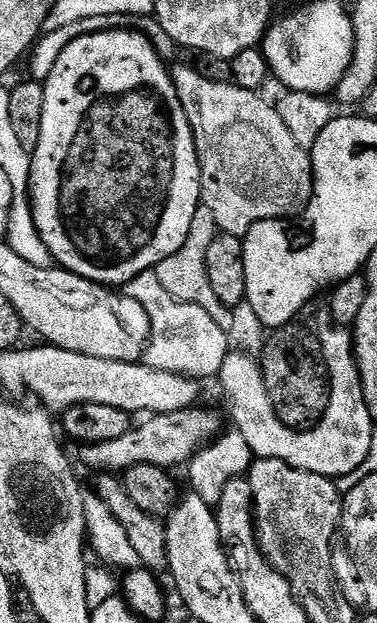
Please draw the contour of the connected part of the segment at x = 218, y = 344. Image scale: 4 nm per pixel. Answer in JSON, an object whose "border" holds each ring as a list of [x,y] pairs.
{"border":[[[153,270],[136,276],[130,284],[124,285],[123,292],[135,302],[139,302],[143,310],[147,310],[147,318],[151,322],[144,363],[155,370],[188,374],[198,382],[204,382],[208,376],[220,377],[223,362],[231,351],[231,336],[217,325],[215,318],[211,318],[207,310],[199,310],[199,306],[191,306],[171,298],[171,294],[163,290],[163,285]]]}

